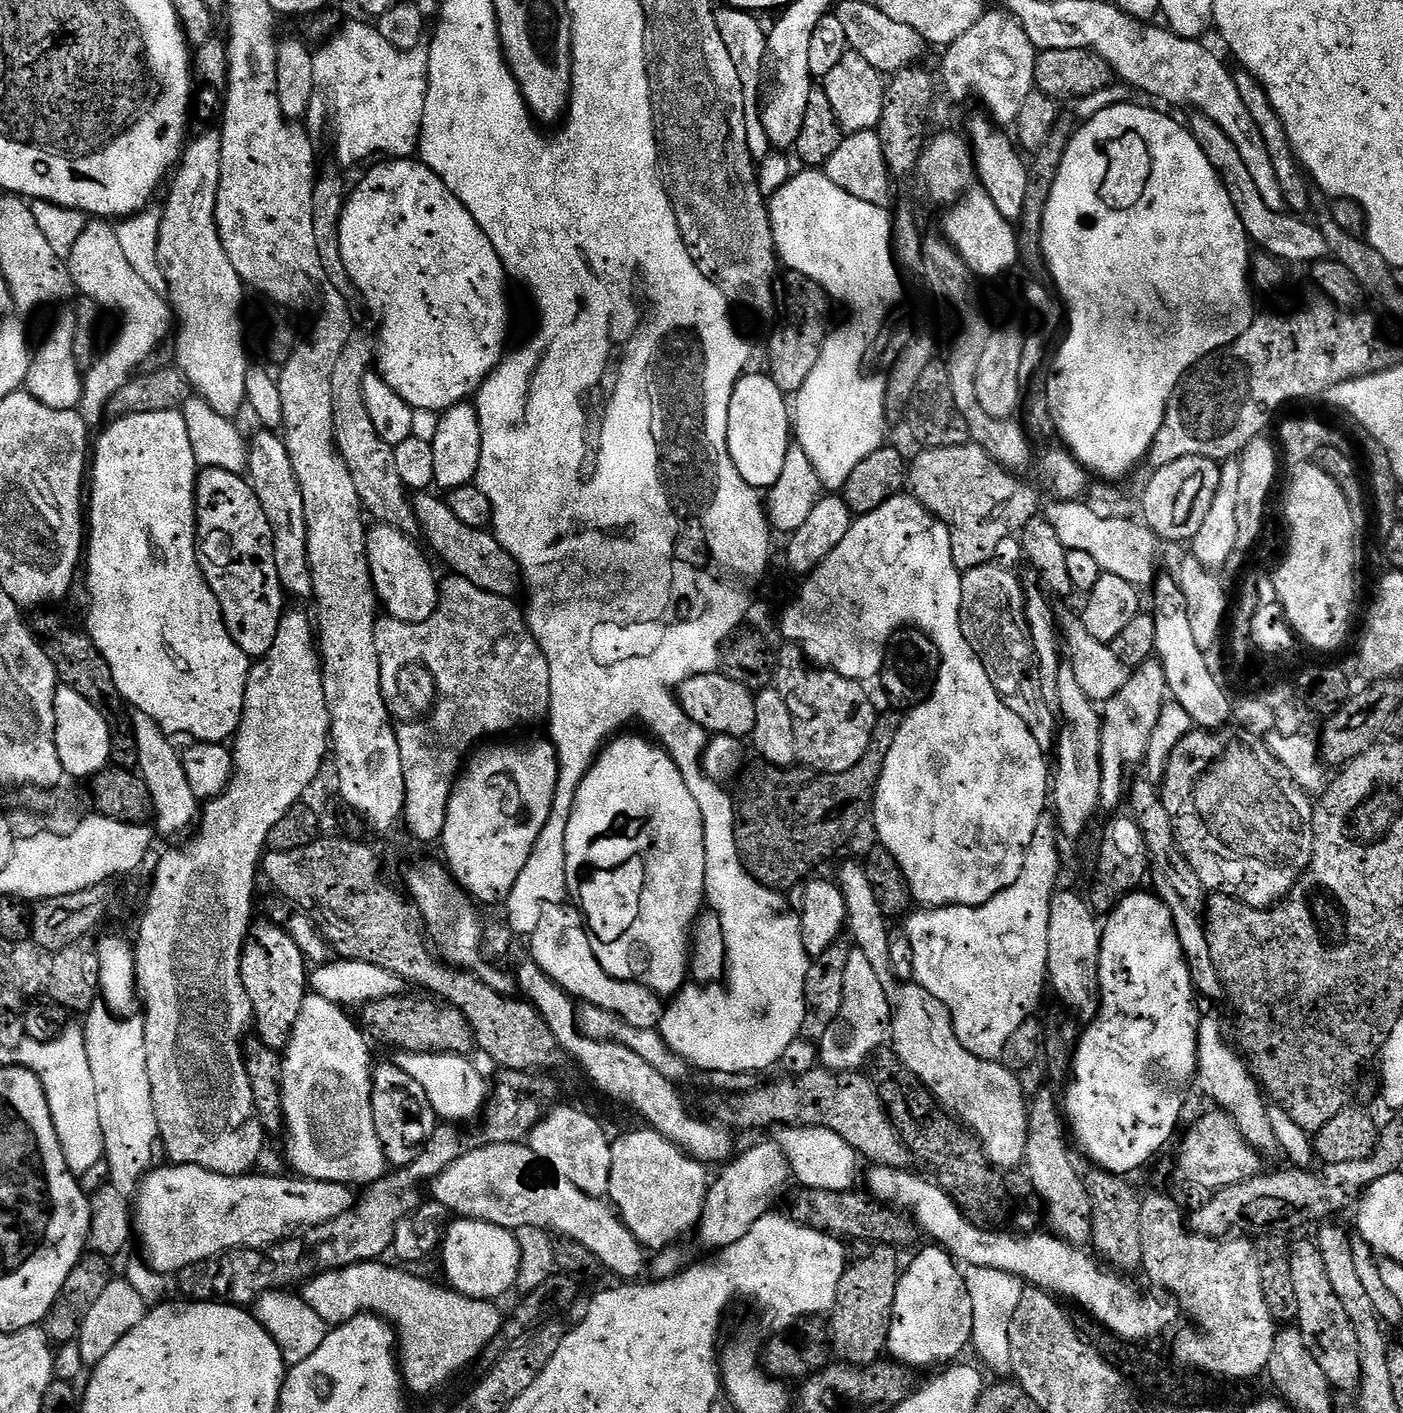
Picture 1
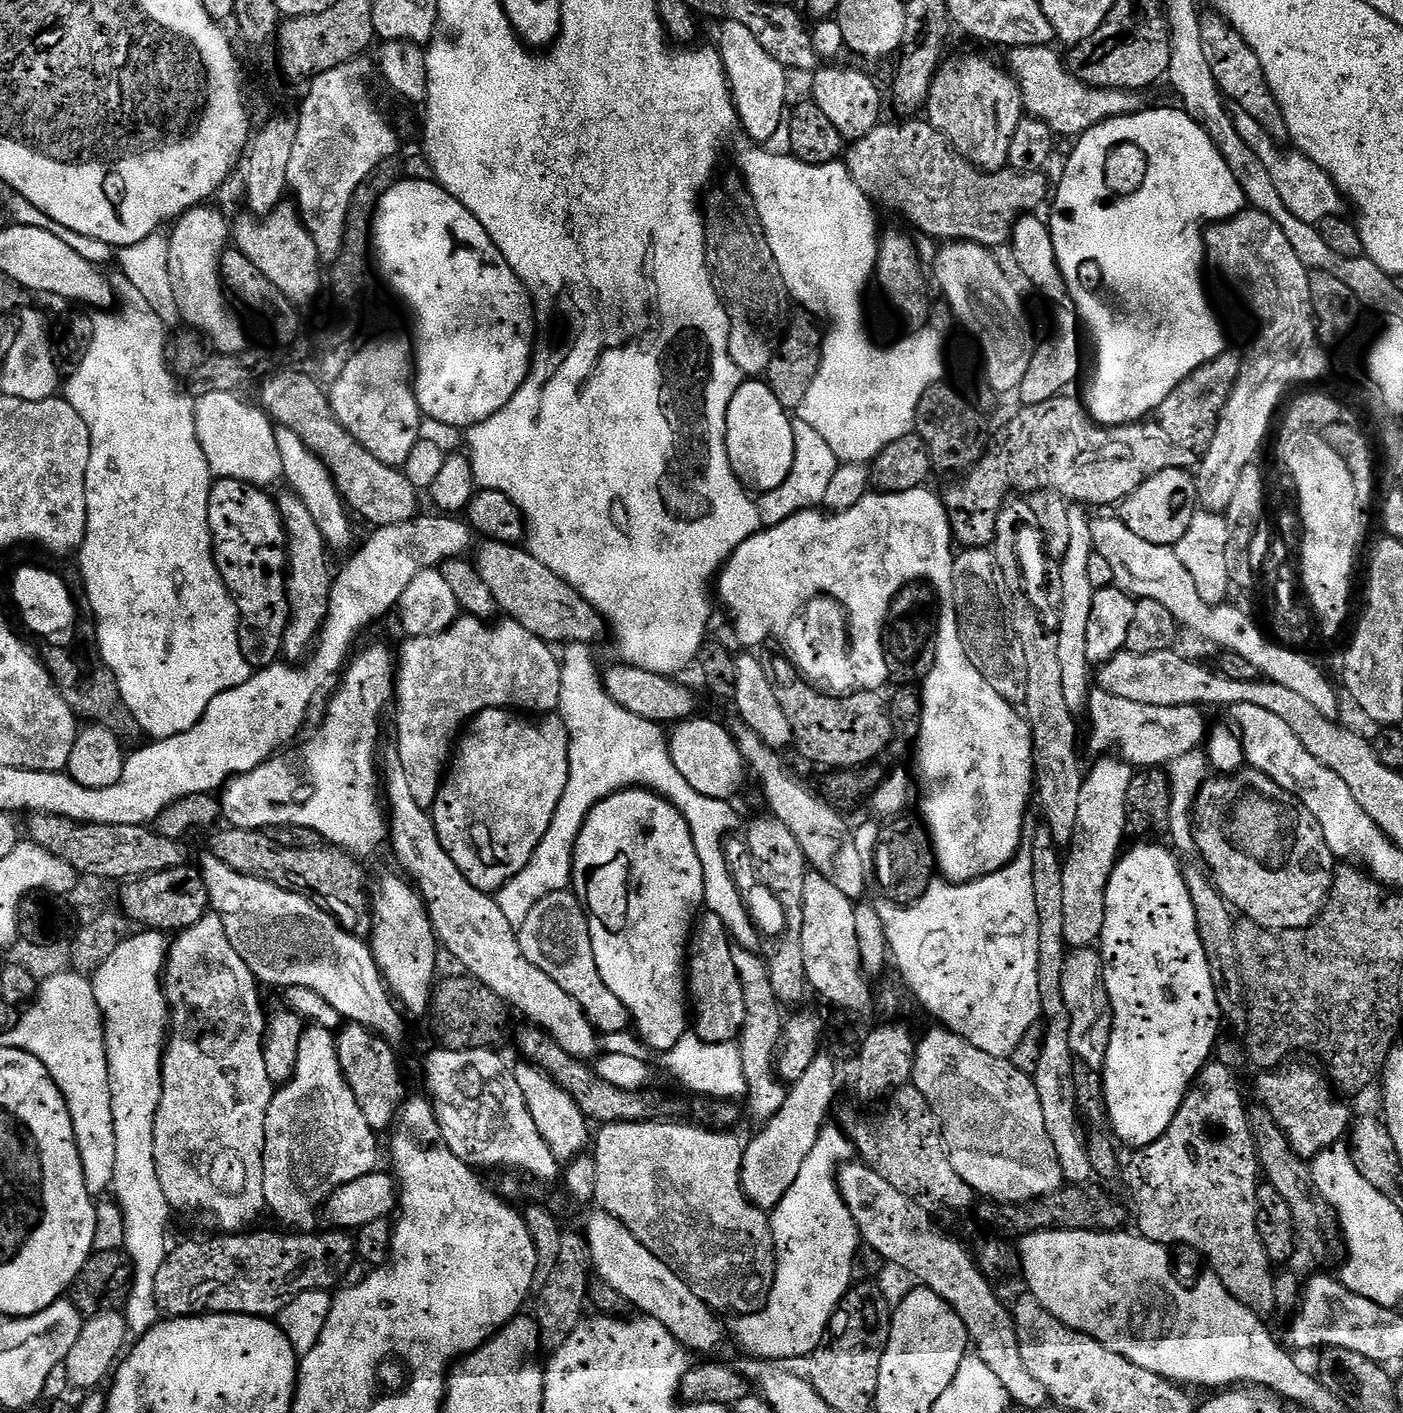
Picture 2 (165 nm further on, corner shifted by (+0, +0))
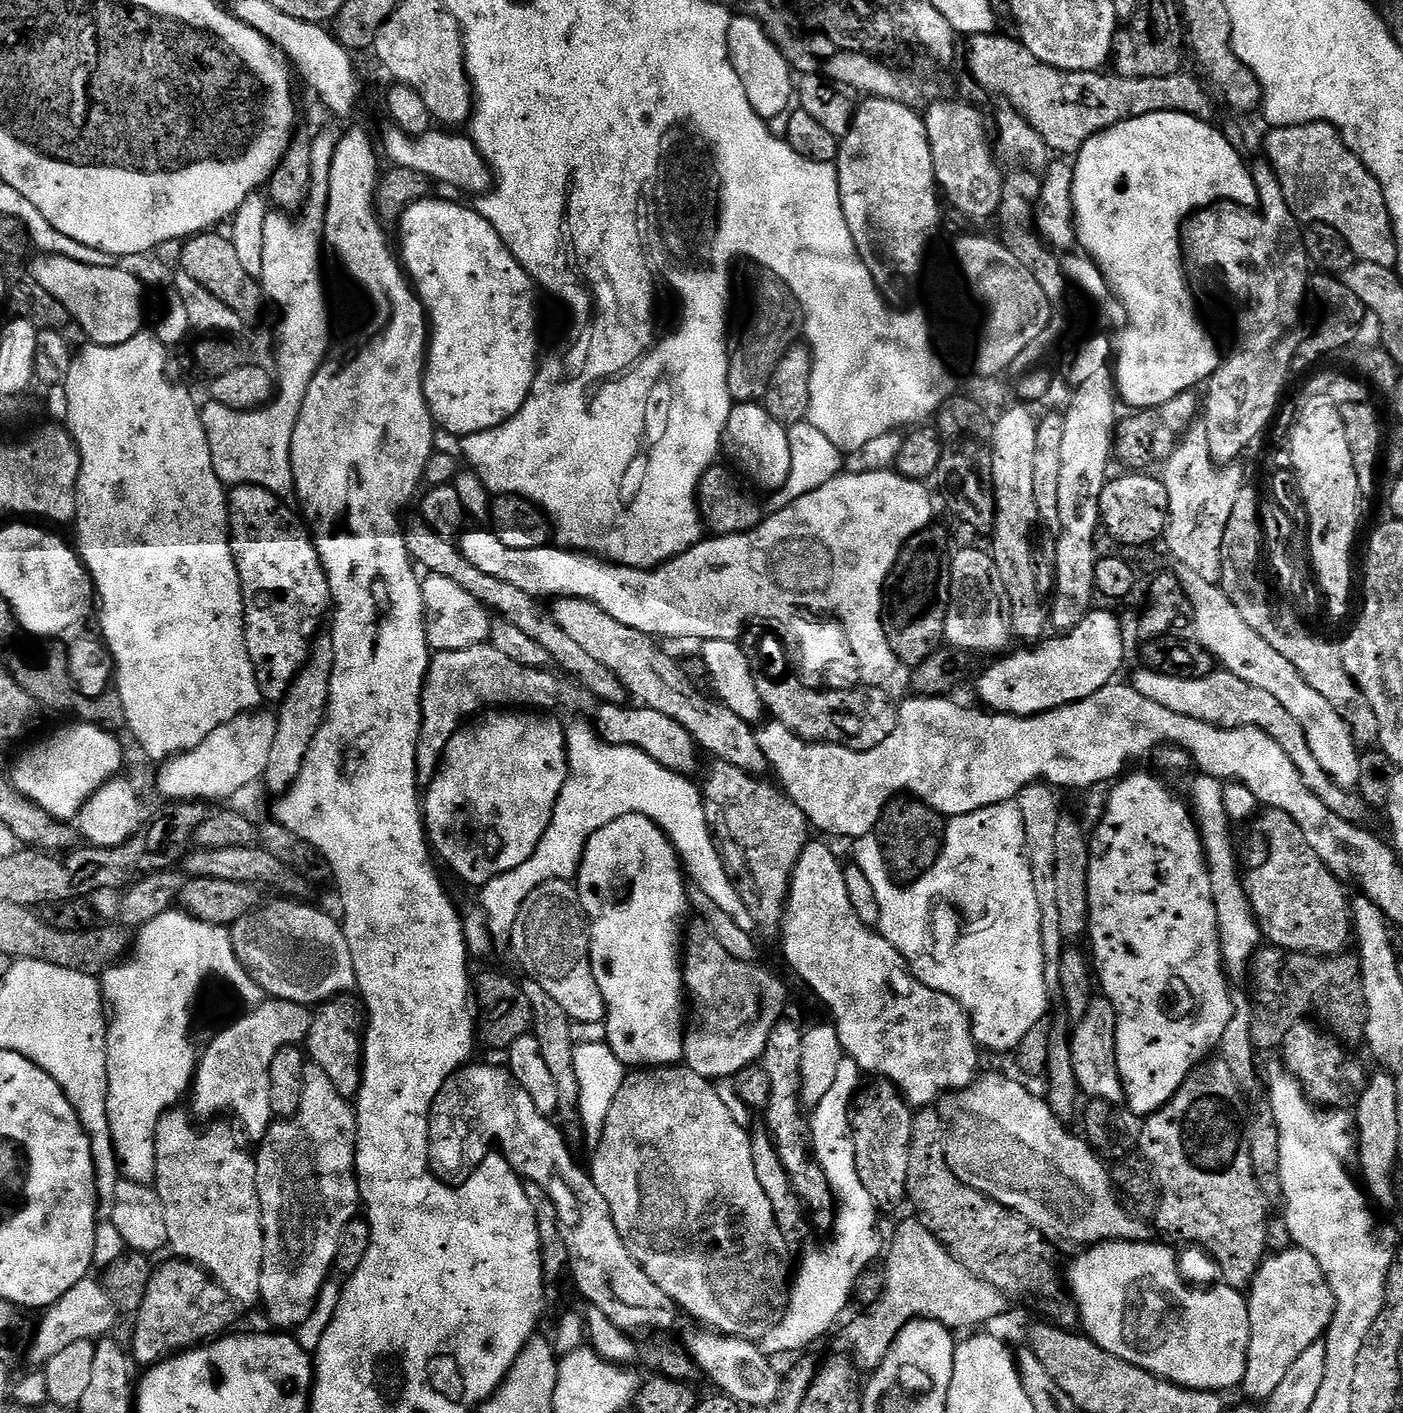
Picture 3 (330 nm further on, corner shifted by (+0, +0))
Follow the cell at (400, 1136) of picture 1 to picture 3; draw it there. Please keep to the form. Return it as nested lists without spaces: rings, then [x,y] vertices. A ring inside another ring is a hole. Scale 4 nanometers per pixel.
[[[341,994],[323,1001],[312,1017],[306,1041],[307,1059],[325,1071],[330,1082],[334,1082],[334,1090],[338,1090],[338,1094],[345,1098],[355,1098],[360,1092],[362,1037],[365,1031],[366,1013],[356,994]]]

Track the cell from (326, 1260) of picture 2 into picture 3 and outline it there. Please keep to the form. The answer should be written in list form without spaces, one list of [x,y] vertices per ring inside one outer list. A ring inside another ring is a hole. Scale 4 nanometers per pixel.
[[[172,1258],[169,1264],[161,1268],[159,1265],[153,1271],[150,1286],[146,1286],[146,1298],[142,1298],[142,1306],[134,1316],[136,1329],[132,1332],[131,1355],[137,1365],[153,1366],[189,1348],[223,1337],[236,1320],[235,1310],[228,1293],[203,1268]]]

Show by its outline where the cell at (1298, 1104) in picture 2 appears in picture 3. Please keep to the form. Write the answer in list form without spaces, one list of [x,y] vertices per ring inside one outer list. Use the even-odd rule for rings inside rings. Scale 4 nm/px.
[[[1312,1022],[1292,1025],[1292,1029],[1284,1039],[1282,1051],[1284,1051],[1282,1057],[1284,1067],[1302,1086],[1302,1090],[1316,1108],[1348,1110],[1360,1100],[1366,1083],[1366,1071],[1364,1072],[1363,1066],[1348,1053],[1351,1051],[1323,1027]]]

